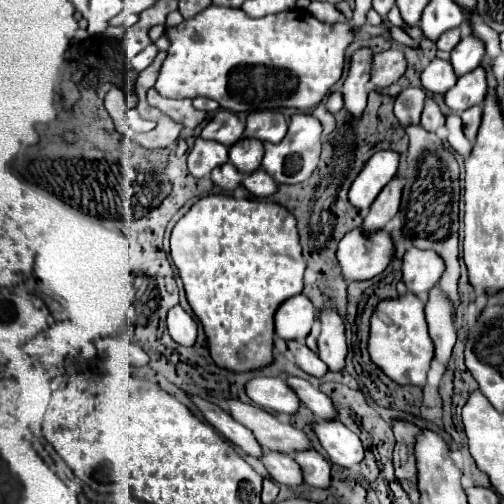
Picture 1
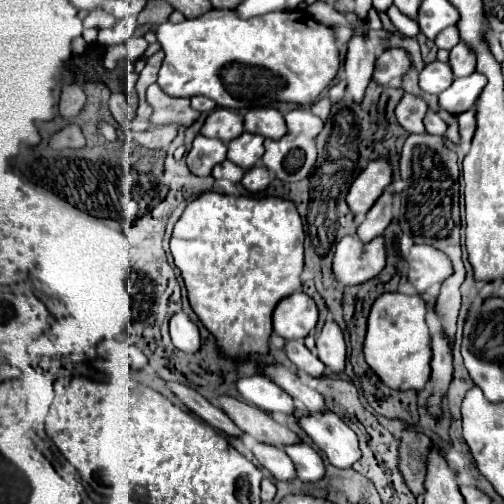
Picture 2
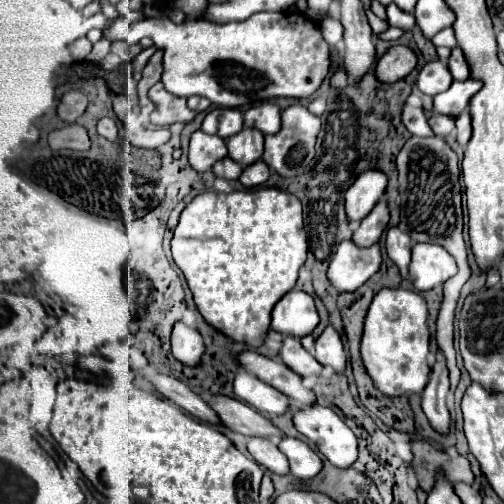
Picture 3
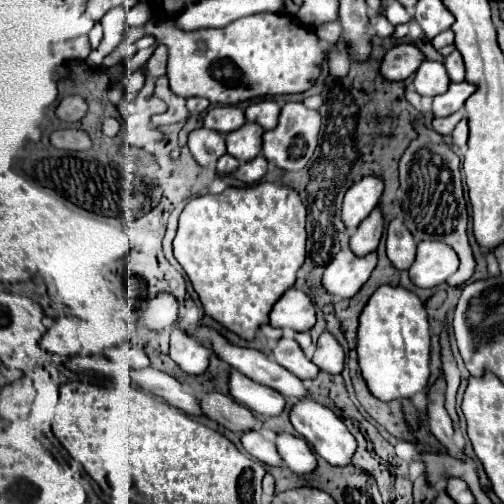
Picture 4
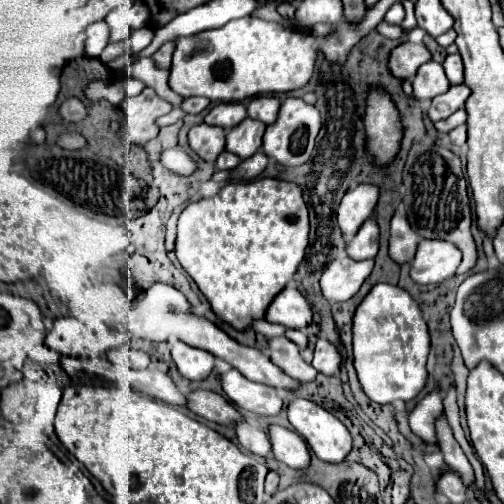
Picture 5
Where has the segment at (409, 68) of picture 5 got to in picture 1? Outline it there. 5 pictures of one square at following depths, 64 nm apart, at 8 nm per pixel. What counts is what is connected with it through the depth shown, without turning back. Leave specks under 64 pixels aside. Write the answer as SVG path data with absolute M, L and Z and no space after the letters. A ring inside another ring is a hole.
M386 50L372 58L370 84L376 88L388 88L406 72L406 58L400 50Z

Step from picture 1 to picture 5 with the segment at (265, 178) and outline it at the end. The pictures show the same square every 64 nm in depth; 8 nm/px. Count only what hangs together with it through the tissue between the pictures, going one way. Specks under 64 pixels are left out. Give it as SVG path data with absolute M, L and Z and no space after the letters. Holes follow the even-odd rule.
M256 152L256 156L242 160L234 170L230 170L230 180L236 180L236 182L256 180L264 172L266 164L268 164L268 156L264 156L264 152Z

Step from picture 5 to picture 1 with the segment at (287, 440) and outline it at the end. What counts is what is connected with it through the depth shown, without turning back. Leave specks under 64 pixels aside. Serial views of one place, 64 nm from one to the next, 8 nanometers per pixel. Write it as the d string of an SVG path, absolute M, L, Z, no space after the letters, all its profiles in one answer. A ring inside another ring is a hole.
M298 452L296 462L304 472L304 482L316 488L330 488L330 464L316 452Z

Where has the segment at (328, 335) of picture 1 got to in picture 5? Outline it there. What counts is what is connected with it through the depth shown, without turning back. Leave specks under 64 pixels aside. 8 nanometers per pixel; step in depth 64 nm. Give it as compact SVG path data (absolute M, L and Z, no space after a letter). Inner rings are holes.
M324 336L318 338L316 342L316 350L314 350L314 360L312 366L322 372L322 374L338 374L340 372L340 364L342 364L342 354L338 352L338 348Z

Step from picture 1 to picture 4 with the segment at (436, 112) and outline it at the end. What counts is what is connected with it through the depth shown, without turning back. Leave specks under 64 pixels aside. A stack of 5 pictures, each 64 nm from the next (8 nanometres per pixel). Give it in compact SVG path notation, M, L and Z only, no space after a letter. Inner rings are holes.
M456 112L456 114L452 114L452 116L444 116L444 118L434 118L434 120L432 120L432 128L434 128L438 134L448 136L448 134L452 134L452 130L454 130L454 126L460 122L460 118L462 118L462 112Z

